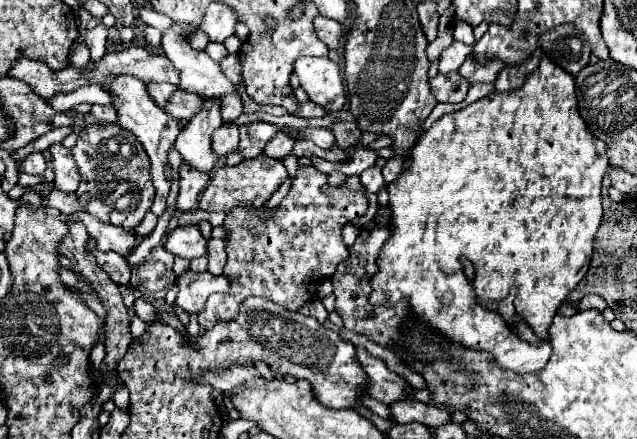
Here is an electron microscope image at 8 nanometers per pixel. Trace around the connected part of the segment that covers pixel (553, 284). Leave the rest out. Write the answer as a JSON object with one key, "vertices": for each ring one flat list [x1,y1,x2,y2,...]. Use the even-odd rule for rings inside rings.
{"vertices":[[543,55,538,69,528,75,520,91,494,91,456,111,456,119,448,119,448,115,438,119,428,129,432,131,428,143,420,143,418,139,416,147,410,151,410,167,388,185,392,237,378,255,380,271,372,279,374,291,370,303,376,305,408,297,414,315,454,343,488,351,500,367,514,373,540,371,548,363,550,351,510,349,550,349,550,345,528,345,510,331,500,317,482,309,478,299,500,301,516,287,516,313,540,339,546,339,558,307,586,275,594,235,603,217,601,183,608,169,608,147,588,131,582,117,580,127,576,127,576,111,574,75,568,75,568,71],[462,257,472,261,476,269,474,285,470,285,468,277,462,273]]}

